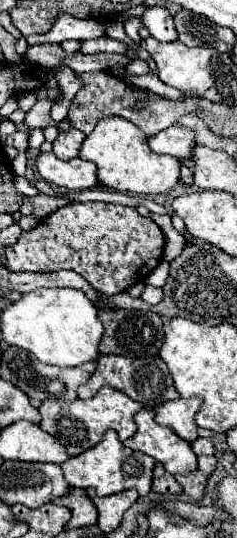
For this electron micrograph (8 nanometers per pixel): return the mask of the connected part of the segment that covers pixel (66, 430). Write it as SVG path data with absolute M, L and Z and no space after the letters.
M101 387L95 397L85 399L85 401L83 399L43 401L39 407L43 421L39 425L43 431L51 433L59 443L63 443L63 447L67 447L67 455L73 457L73 455L81 455L83 451L95 447L107 429L117 431L121 441L129 439L137 431L133 415L139 409L141 409L141 405L137 401L131 401L123 391L117 391L113 387Z

